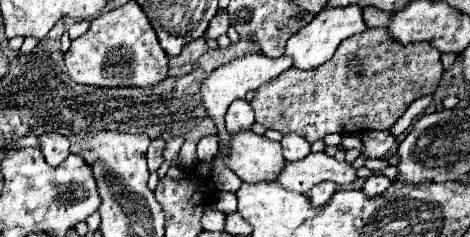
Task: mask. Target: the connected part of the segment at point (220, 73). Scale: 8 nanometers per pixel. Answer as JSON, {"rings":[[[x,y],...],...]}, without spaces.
{"rings":[[[250,54],[250,56],[244,56],[244,58],[236,58],[228,64],[222,64],[218,66],[200,86],[200,102],[202,106],[206,108],[208,112],[208,118],[214,120],[216,128],[220,130],[218,132],[218,138],[220,138],[220,144],[222,146],[228,146],[228,140],[230,140],[230,134],[226,132],[226,126],[224,126],[224,114],[228,110],[228,106],[236,100],[236,98],[244,98],[250,90],[258,90],[258,86],[262,86],[264,82],[270,82],[272,78],[276,78],[280,72],[288,70],[292,66],[292,60],[288,58],[268,58],[264,54]]]}

